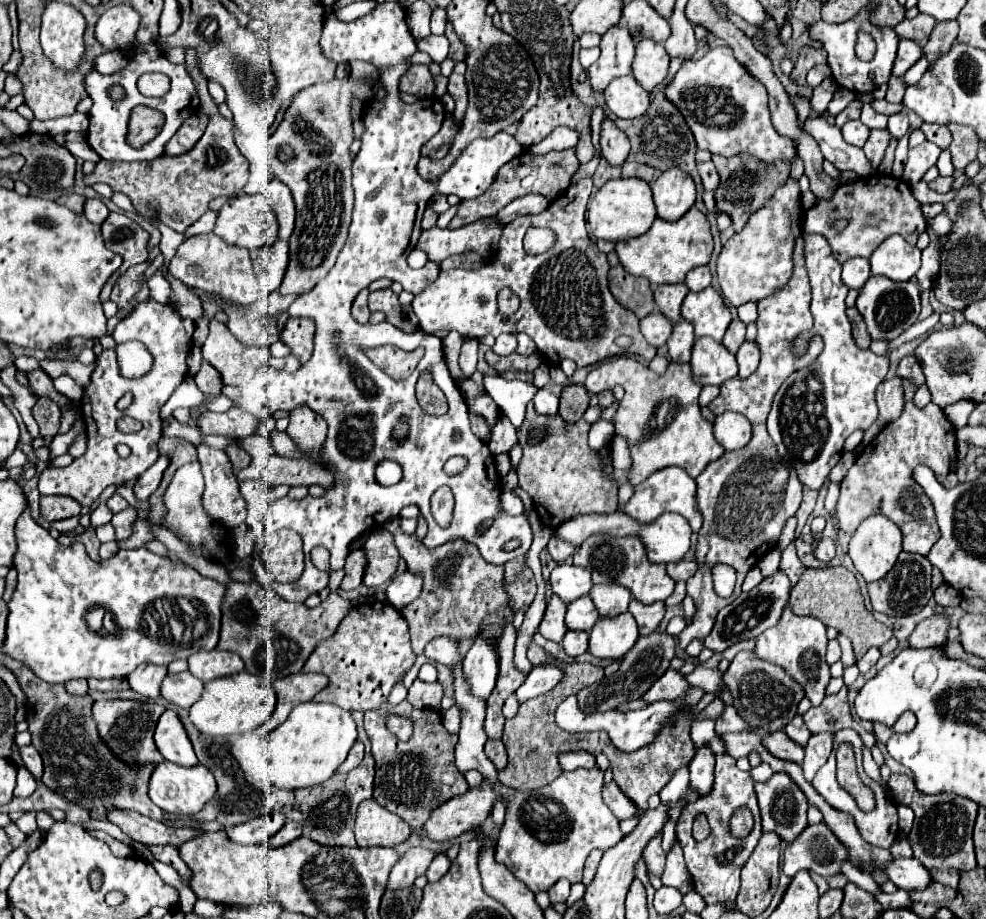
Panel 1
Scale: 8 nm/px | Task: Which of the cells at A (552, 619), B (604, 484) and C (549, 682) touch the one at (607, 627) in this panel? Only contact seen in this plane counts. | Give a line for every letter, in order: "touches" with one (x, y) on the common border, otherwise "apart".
A: apart
B: apart
C: apart

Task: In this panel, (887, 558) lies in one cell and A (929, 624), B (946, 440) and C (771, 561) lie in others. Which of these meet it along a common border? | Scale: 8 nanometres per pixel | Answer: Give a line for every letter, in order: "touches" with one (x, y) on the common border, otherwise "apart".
A: apart
B: touches (890, 520)
C: apart

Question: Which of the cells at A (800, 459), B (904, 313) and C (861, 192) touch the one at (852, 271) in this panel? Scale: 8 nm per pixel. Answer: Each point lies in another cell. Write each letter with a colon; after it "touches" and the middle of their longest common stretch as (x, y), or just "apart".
A: touches (842, 279)
B: touches (865, 282)
C: touches (854, 257)

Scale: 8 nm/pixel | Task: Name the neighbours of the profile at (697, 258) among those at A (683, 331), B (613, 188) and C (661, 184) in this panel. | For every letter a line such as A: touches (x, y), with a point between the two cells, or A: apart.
A: apart
B: touches (639, 234)
C: touches (677, 218)

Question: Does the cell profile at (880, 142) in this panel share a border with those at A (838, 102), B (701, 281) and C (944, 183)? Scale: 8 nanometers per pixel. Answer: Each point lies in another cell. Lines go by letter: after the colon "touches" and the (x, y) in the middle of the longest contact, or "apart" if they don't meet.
A: apart
B: apart
C: apart

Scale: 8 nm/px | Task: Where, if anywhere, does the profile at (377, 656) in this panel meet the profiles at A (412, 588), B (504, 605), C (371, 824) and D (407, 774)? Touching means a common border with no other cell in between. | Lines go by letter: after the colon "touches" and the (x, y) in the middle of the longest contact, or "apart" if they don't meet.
A: touches (392, 605)
B: touches (408, 632)
C: apart
D: touches (376, 709)

